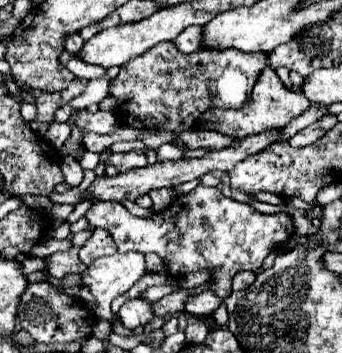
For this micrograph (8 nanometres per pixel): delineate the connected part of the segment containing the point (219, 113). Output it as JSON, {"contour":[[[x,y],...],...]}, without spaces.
{"contour":[[[265,67],[259,73],[259,79],[253,87],[251,97],[247,99],[247,103],[241,109],[209,109],[205,111],[199,119],[197,119],[197,127],[199,129],[209,129],[209,131],[217,131],[235,139],[243,139],[247,135],[255,135],[261,133],[265,129],[279,129],[285,127],[293,117],[301,115],[311,103],[307,101],[307,97],[301,91],[291,91],[287,89],[281,79],[277,77],[277,73],[271,67]]]}

